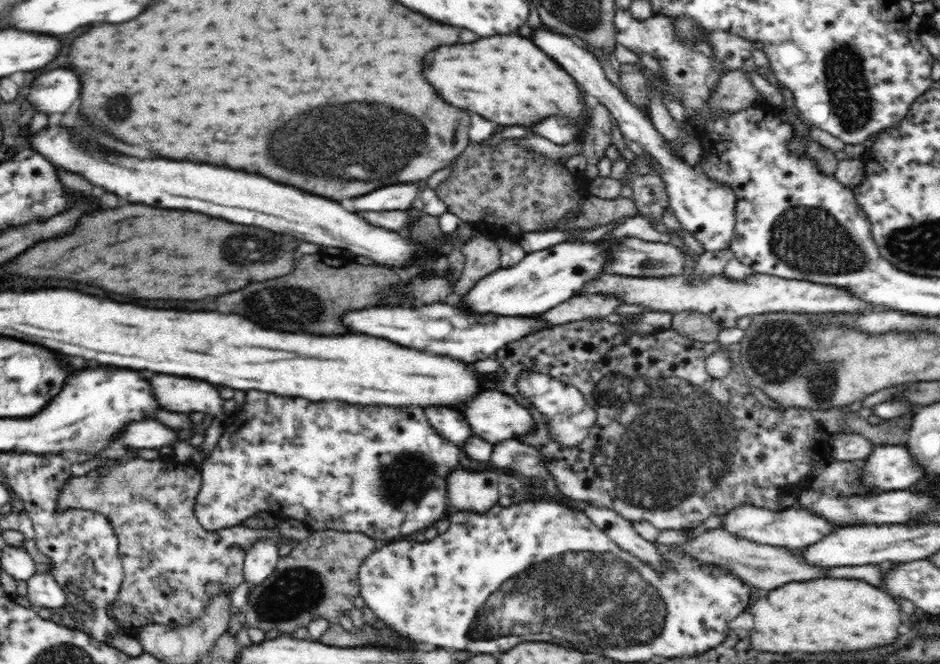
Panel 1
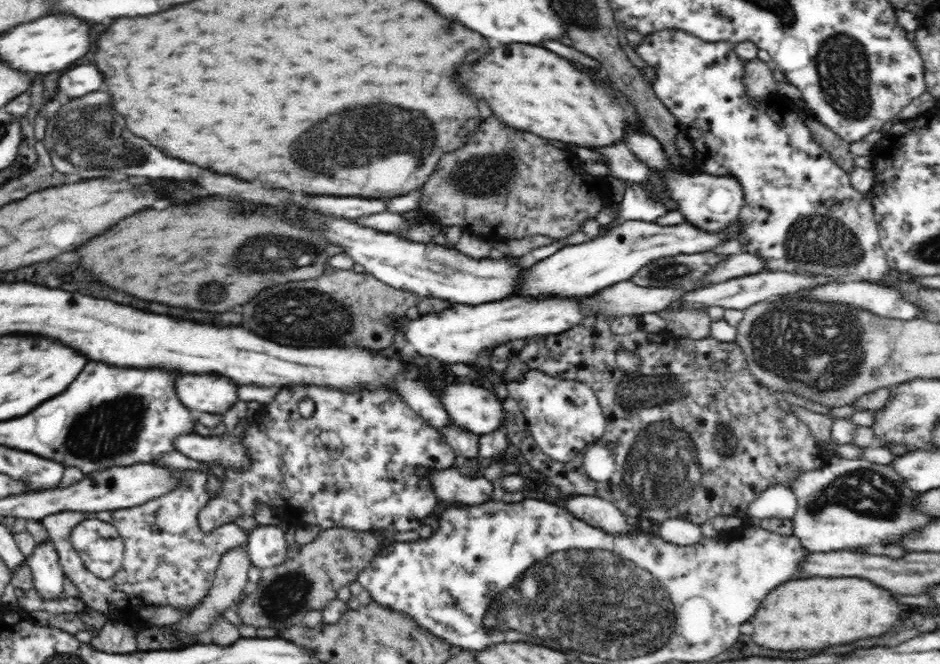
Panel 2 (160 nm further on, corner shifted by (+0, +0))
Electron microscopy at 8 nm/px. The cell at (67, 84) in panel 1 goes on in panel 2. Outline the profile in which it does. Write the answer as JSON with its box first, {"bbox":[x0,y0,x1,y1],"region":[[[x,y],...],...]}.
{"bbox":[58,64,104,99],"region":[[[86,64],[86,66],[76,66],[72,70],[68,70],[58,86],[62,92],[66,92],[70,99],[84,96],[88,92],[96,92],[100,90],[104,84],[104,78],[100,74],[100,70],[92,64]]]}

